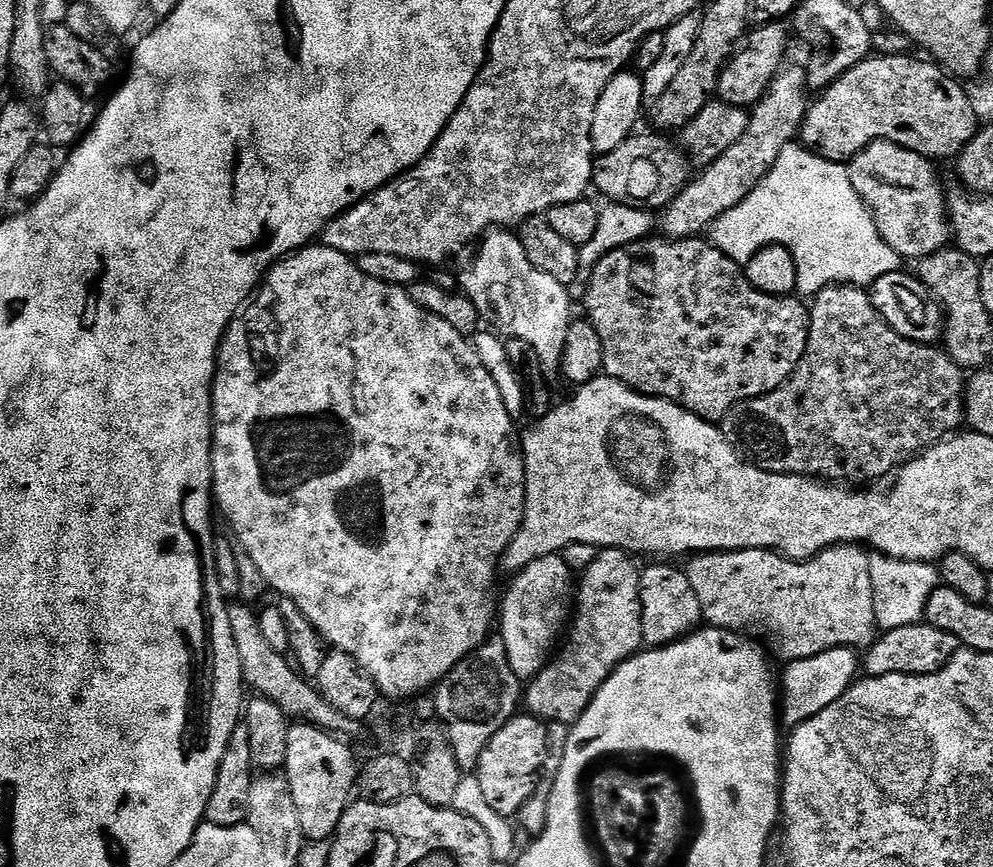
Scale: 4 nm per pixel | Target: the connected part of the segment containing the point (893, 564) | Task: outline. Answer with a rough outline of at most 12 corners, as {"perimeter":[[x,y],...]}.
{"perimeter":[[869,555],[877,629],[924,620],[935,563]]}

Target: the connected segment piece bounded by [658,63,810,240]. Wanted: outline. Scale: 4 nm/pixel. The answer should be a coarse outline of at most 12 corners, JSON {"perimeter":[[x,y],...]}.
{"perimeter":[[803,63],[781,67],[742,138],[663,209],[658,228],[707,233],[770,174],[810,103]]}

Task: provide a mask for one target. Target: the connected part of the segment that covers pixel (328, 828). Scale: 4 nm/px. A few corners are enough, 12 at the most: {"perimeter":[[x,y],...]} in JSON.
{"perimeter":[[288,729],[282,772],[305,841],[331,841],[358,760],[339,735]]}

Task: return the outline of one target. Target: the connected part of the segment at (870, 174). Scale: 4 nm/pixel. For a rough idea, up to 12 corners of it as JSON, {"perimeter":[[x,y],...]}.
{"perimeter":[[876,140],[850,182],[905,261],[950,240],[933,161]]}

